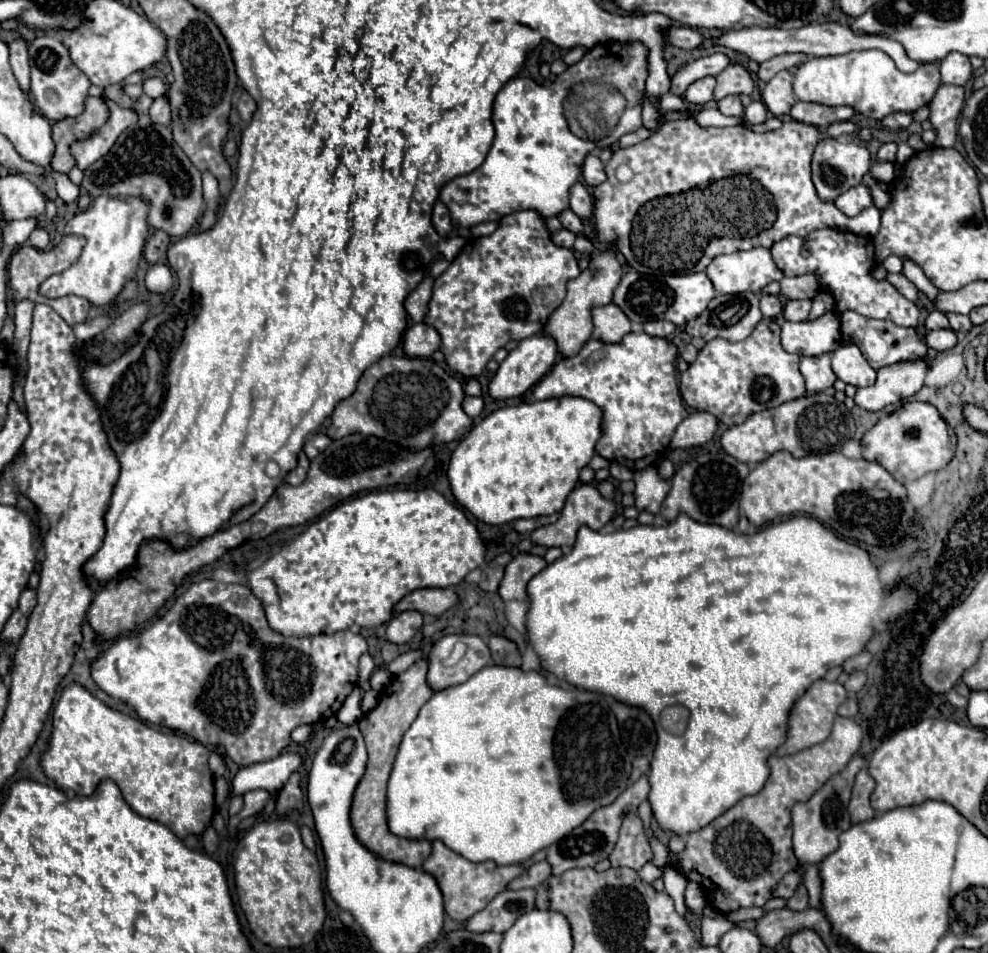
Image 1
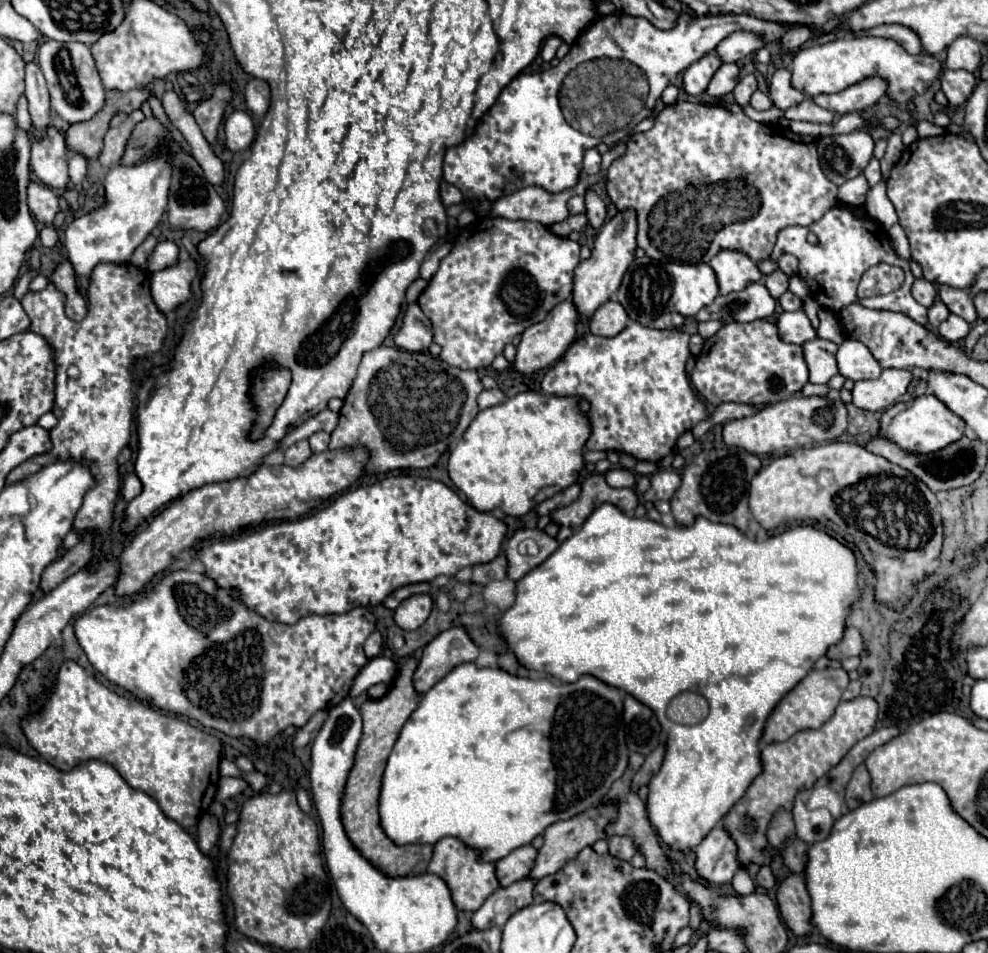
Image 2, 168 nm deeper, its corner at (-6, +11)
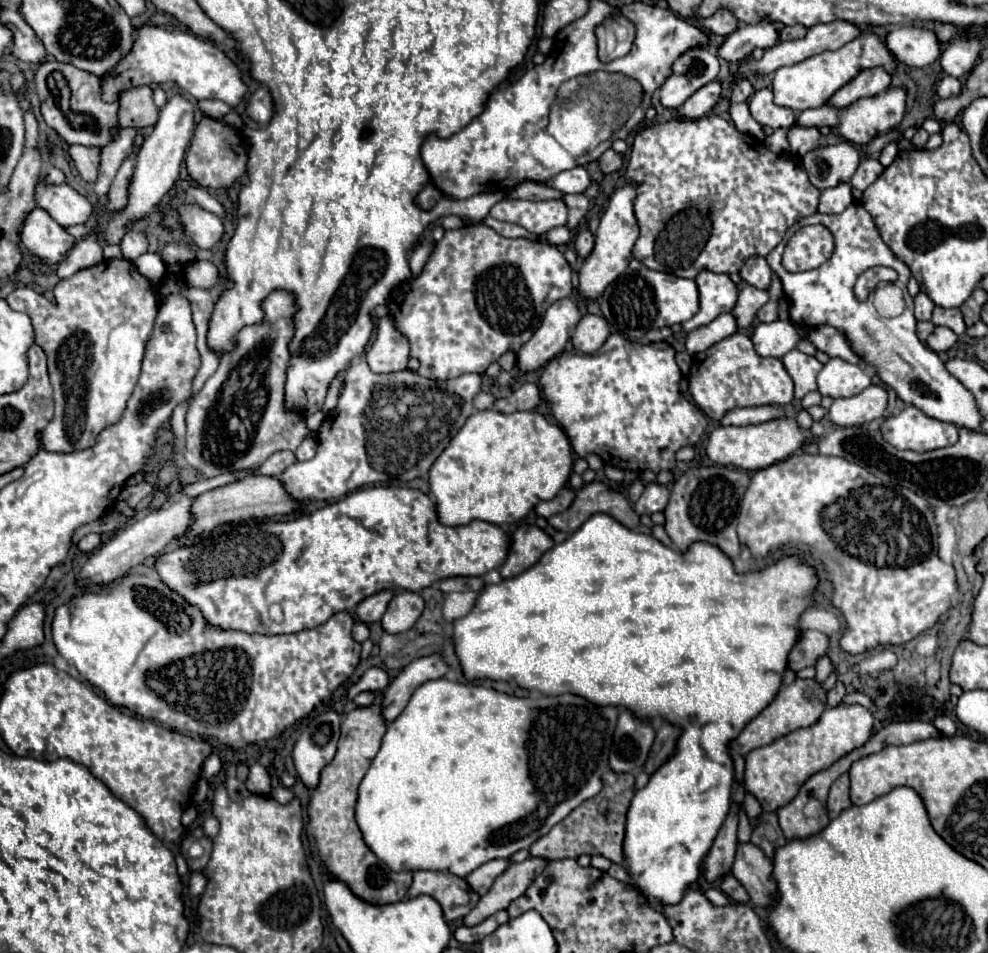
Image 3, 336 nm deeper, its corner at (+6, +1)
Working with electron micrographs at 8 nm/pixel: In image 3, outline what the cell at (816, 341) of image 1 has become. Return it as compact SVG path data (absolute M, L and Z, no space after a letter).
M776 320L770 324L758 324L752 342L762 358L782 358L786 352L796 348L804 330L790 320Z

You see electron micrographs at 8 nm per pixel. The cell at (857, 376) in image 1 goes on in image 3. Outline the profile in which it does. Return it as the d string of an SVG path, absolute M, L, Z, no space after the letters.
M840 358L828 360L828 364L818 374L818 392L830 398L856 396L870 384L870 374L862 366L844 362Z

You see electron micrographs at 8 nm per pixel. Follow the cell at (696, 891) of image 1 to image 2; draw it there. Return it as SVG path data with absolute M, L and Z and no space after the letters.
M714 828L708 836L694 848L696 872L708 884L726 884L738 870L736 864L736 844L724 828Z

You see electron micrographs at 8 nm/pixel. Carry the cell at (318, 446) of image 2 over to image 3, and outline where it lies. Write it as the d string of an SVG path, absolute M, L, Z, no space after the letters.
M306 436L304 442L296 450L296 460L310 460L316 454L316 440L312 436Z

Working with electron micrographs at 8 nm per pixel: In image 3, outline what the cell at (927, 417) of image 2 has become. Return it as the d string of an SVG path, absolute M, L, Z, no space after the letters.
M906 406L898 416L888 418L882 436L898 450L928 452L954 444L958 426L930 418L916 406Z

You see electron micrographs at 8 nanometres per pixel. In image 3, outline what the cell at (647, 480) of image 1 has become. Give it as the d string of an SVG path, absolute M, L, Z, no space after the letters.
M656 482L648 484L646 490L642 492L642 496L638 498L638 502L634 504L634 510L638 516L642 516L642 514L652 516L654 512L662 512L668 504L668 496L670 496L670 492L666 486L656 484Z

